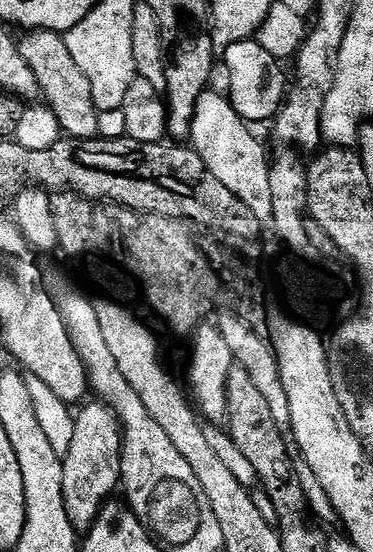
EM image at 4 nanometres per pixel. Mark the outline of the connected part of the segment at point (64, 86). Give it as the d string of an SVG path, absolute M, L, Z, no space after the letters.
M35 29L23 37L26 38L18 41L20 56L28 67L32 67L32 75L36 75L36 83L42 88L41 100L56 115L59 130L67 138L79 141L97 138L100 110L94 105L92 89L88 79L84 79L84 71L76 67L76 59L72 59L72 51L68 51L65 36L50 29Z

